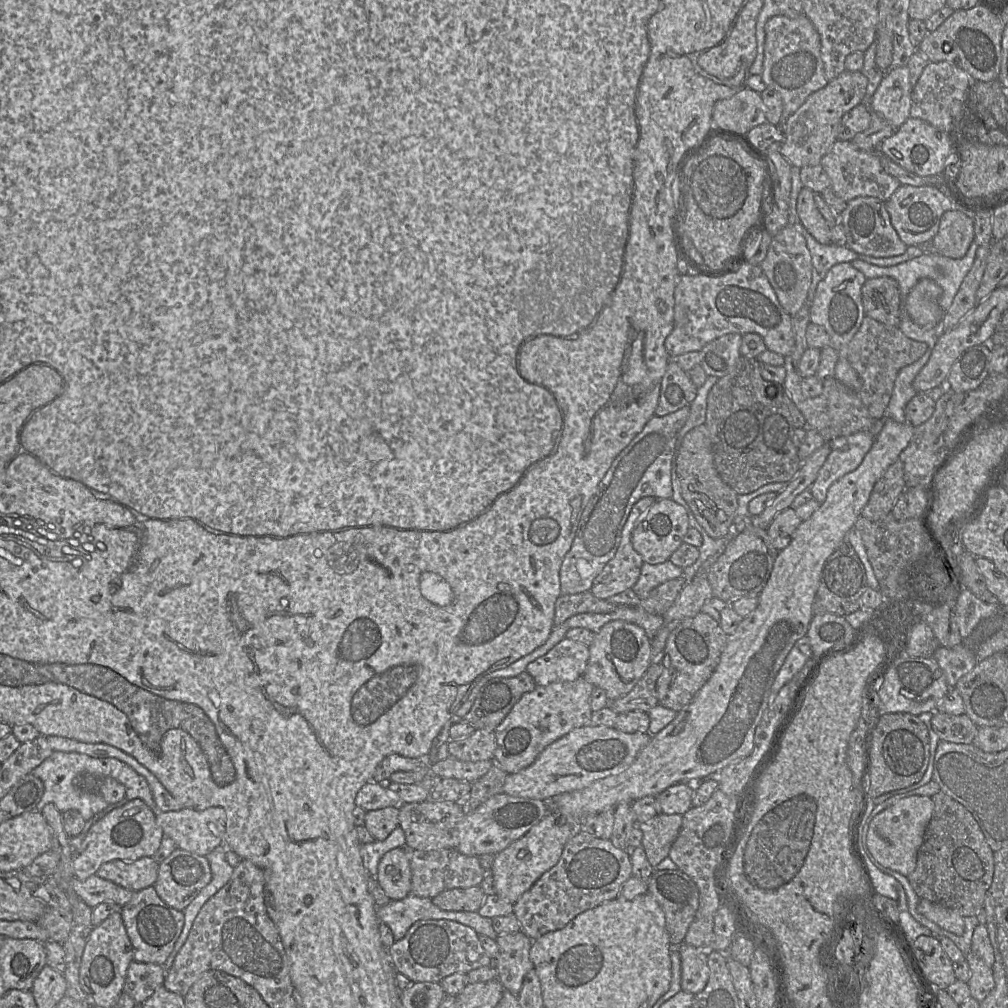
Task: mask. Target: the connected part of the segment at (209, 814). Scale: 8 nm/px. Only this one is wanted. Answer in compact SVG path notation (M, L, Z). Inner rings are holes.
M210 807L204 810L182 808L178 811L158 812L157 823L166 836L172 838L177 847L206 856L219 845L224 845L227 816L223 807Z

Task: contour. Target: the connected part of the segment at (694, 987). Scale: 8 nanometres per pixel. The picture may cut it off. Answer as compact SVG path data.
M686 943L680 945L681 988L693 995L701 992L709 979L708 950L701 950Z

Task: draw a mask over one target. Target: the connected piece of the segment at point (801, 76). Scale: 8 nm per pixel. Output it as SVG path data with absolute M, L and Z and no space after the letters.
M779 14L766 22L761 77L768 88L776 90L781 95L783 111L780 124L777 126L785 132L788 118L800 108L812 93L828 83L821 59L820 36L805 14L796 18Z

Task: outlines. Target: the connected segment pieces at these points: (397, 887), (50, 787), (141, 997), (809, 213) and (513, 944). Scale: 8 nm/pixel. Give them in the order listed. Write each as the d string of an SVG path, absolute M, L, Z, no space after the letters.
M402 847L388 851L378 864L376 879L391 900L411 894L410 850Z
M53 751L39 766L31 773L40 778L45 787L44 794L36 806L36 810L42 812L43 807L48 803L53 803L60 812L75 809L81 813L85 821L89 820L95 814L104 810L109 803L103 797L95 792L80 791L74 785L74 778L78 774L91 774L97 777L111 777L119 781L126 788L124 799L131 801L141 799L154 812L158 812L153 799L151 789L146 779L136 772L126 763L112 757L92 757L78 752Z
M132 961L127 969L123 992L128 994L137 1004L142 1004L154 991L163 986L165 969L162 965Z
M803 187L797 199L796 209L804 228L820 243L831 243L831 227L819 212L815 201L814 192Z
M522 931L500 934L496 938L498 953L493 960L497 979L503 987L518 996L526 974L534 968L530 959L533 940Z

